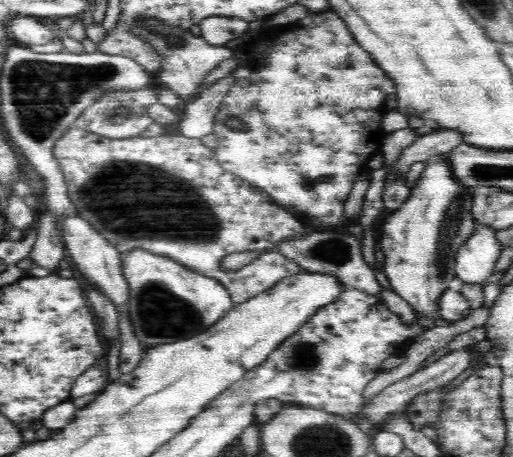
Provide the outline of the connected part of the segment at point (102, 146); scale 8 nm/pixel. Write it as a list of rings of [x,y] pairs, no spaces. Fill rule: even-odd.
[[[69,127],[53,145],[53,156],[57,158],[59,167],[62,171],[64,181],[67,182],[69,200],[72,203],[72,212],[77,213],[79,217],[89,222],[93,229],[99,234],[103,235],[103,238],[107,239],[107,242],[115,246],[115,249],[119,250],[119,253],[124,255],[129,250],[141,249],[147,250],[155,255],[160,255],[165,258],[171,258],[175,262],[183,263],[183,265],[189,269],[207,277],[212,277],[225,288],[231,296],[231,301],[236,304],[243,303],[263,291],[271,287],[275,287],[275,283],[279,283],[281,279],[285,279],[287,275],[297,275],[301,271],[298,263],[294,260],[287,259],[281,252],[275,251],[275,246],[279,241],[287,240],[289,238],[297,238],[309,231],[308,227],[305,227],[297,217],[291,215],[285,209],[271,203],[267,199],[267,196],[263,194],[261,190],[254,188],[249,183],[243,181],[239,176],[223,169],[223,166],[218,162],[216,153],[213,149],[207,148],[200,140],[200,138],[188,138],[174,132],[168,132],[158,137],[137,137],[137,138],[125,138],[125,139],[111,139],[104,138],[97,134],[79,129]],[[257,249],[263,249],[264,254],[261,254],[258,258],[255,258],[251,263],[241,267],[237,270],[225,270],[221,269],[221,261],[231,255],[231,253],[243,253],[243,251],[257,251]]]

